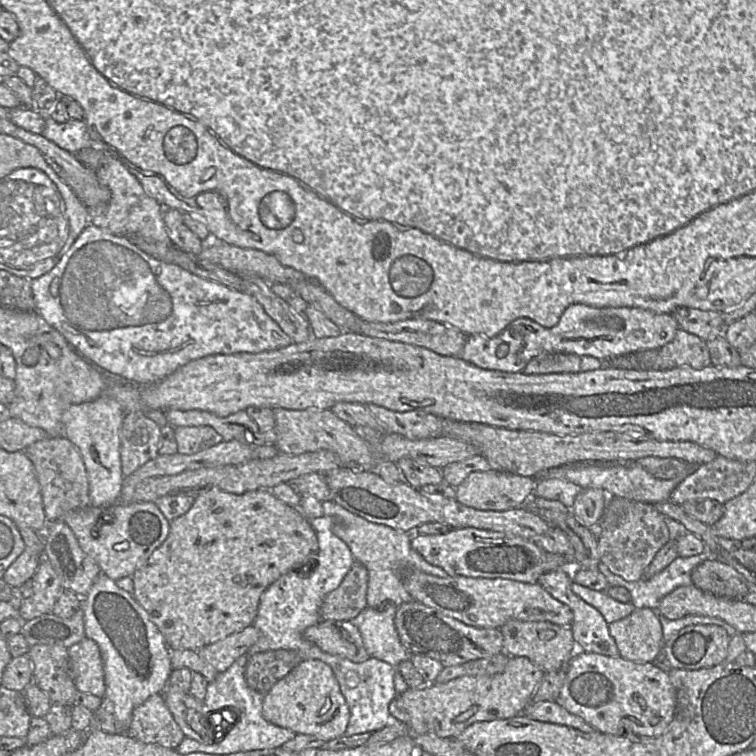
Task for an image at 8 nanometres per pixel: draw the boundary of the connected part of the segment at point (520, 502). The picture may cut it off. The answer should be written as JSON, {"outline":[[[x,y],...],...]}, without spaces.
{"outline":[[[491,469],[472,472],[456,487],[456,500],[484,511],[507,511],[524,506],[534,494],[537,479]]]}

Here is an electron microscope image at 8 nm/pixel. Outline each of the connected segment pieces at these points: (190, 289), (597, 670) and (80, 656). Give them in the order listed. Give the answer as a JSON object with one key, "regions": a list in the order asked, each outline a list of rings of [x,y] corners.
{"regions":[[[[88,224],[70,249],[48,273],[31,280],[35,311],[45,321],[58,330],[85,359],[95,366],[120,375],[139,385],[150,385],[159,382],[172,374],[179,367],[190,361],[209,355],[236,353],[260,353],[287,347],[293,340],[279,327],[279,325],[264,311],[260,303],[251,295],[233,290],[221,283],[197,276],[176,264],[160,261],[131,243],[128,238],[116,236],[105,230]]],[[[576,650],[556,702],[595,730],[615,736],[661,736],[676,710],[676,690],[668,672],[653,662],[637,663]]],[[[84,637],[67,650],[76,689],[80,692],[104,698],[104,668],[101,651],[97,643]]]]}

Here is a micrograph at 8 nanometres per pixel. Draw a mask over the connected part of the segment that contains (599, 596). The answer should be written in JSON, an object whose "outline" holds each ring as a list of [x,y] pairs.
{"outline":[[[572,582],[572,591],[596,608],[608,624],[624,619],[636,609],[631,602],[618,602],[610,597],[606,591],[595,591],[576,582]]]}

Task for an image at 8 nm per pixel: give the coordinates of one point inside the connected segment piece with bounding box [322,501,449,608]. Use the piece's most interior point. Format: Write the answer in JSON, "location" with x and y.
{"location":[386,553]}

